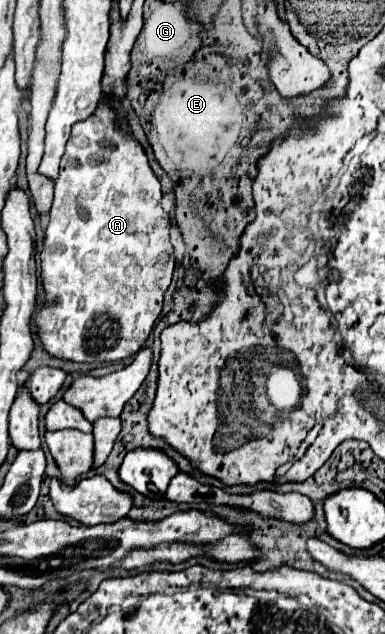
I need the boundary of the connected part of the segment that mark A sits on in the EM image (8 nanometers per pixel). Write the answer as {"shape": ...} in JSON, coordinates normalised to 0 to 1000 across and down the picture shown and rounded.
{"shape":[[[268,151],[257,158],[247,177],[231,186],[190,196],[184,218],[179,218],[169,243],[158,249],[153,281],[143,284],[143,312],[138,312],[138,325],[127,331],[127,356],[117,363],[117,385],[112,385],[112,397],[106,397],[106,442],[112,442],[112,454],[122,461],[122,479],[106,486],[106,492],[91,502],[96,517],[101,517],[101,533],[132,562],[190,568],[190,571],[257,571],[257,568],[299,571],[299,568],[335,565],[371,549],[377,536],[387,533],[387,527],[397,521],[403,505],[413,502],[413,495],[423,489],[423,467],[444,448],[444,432],[449,432],[449,420],[455,420],[449,388],[439,379],[439,360],[444,360],[444,344],[418,328],[418,287],[387,262],[377,233],[345,218],[345,211],[330,205],[330,196],[309,189],[304,174],[294,170],[294,161],[283,161],[283,151]]]}

